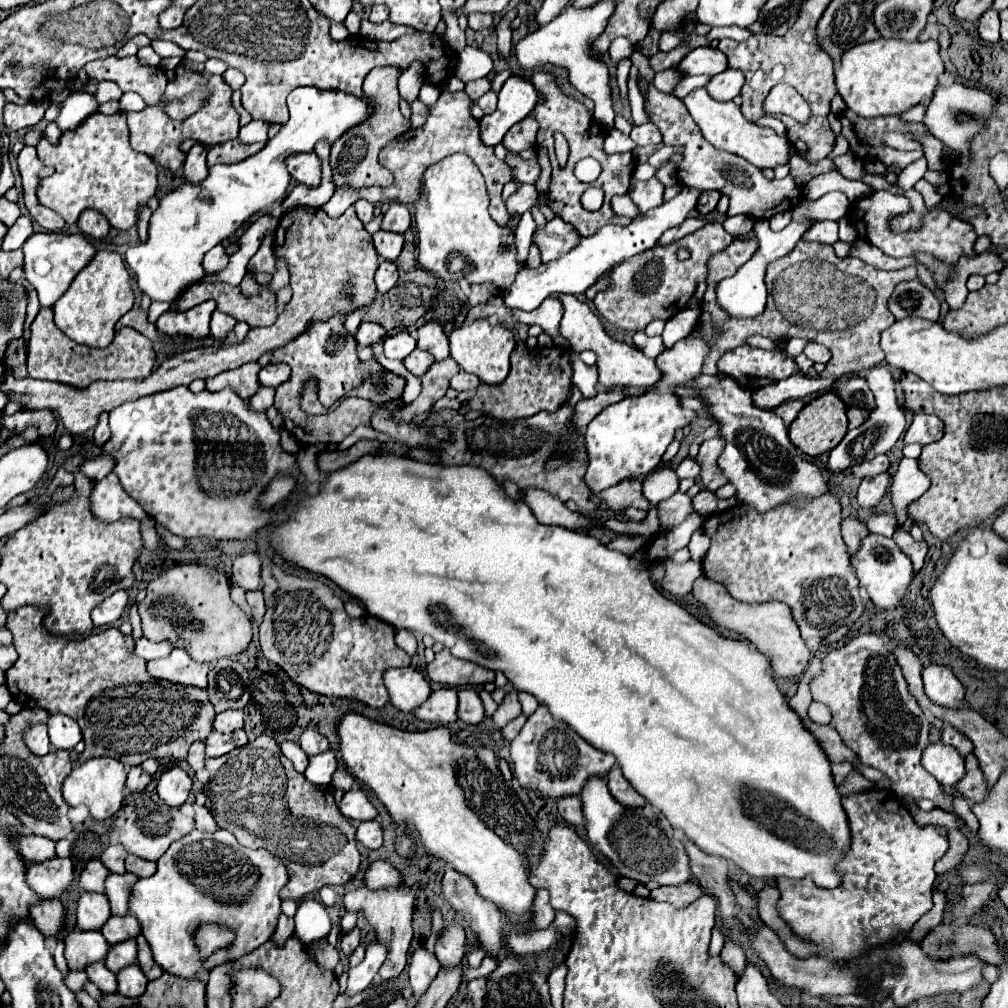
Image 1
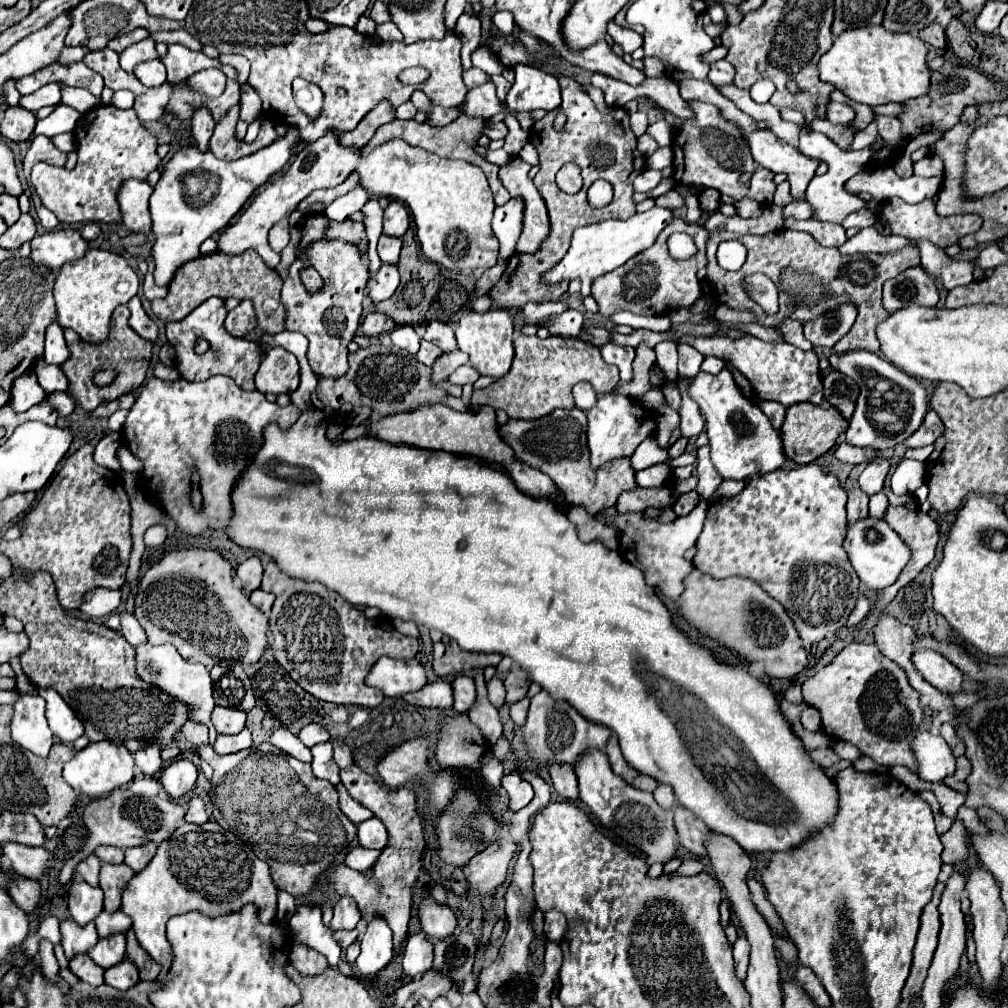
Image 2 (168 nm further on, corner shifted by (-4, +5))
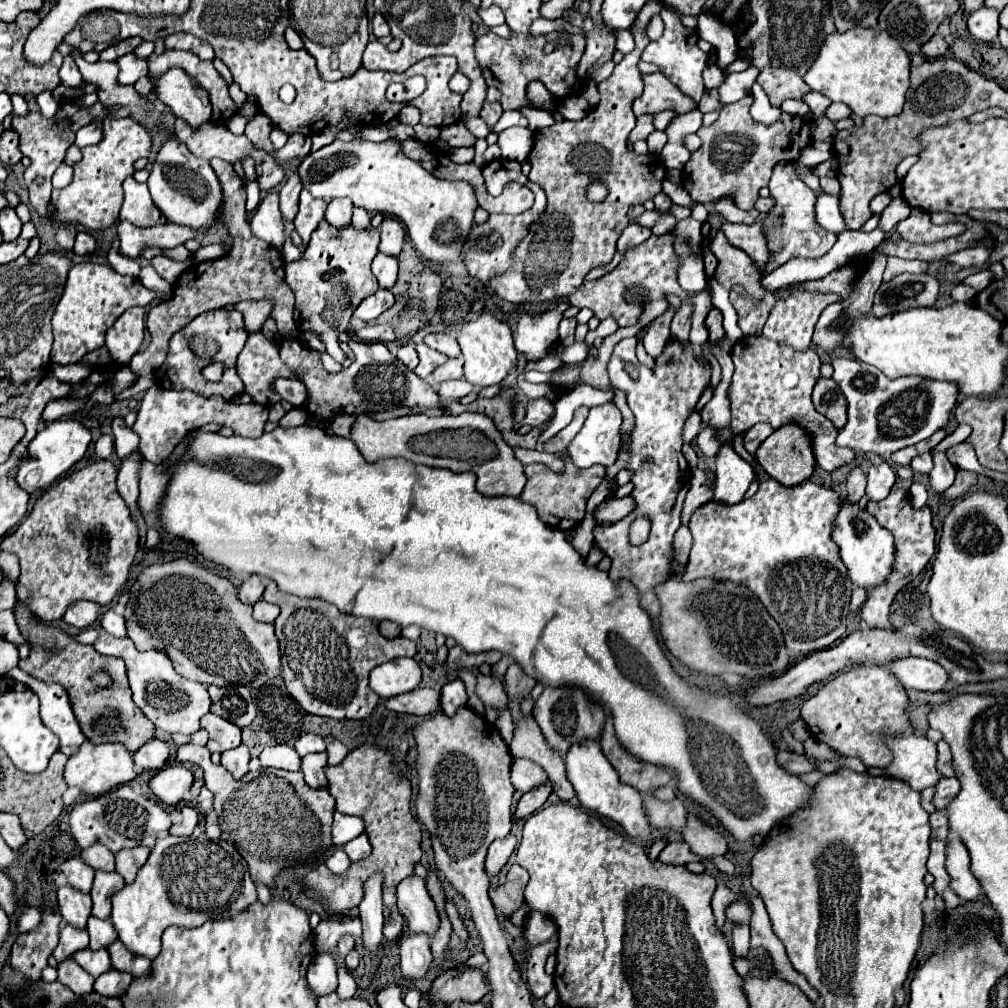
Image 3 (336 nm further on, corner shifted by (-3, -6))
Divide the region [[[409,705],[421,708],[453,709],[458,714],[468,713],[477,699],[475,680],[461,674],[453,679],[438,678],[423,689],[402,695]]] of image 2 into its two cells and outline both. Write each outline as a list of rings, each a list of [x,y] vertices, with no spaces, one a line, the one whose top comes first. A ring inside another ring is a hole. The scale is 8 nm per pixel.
[[[461,674],[451,679],[454,691],[453,710],[458,714],[468,713],[477,699],[475,680],[469,675]]]
[[[438,678],[428,682],[423,689],[402,695],[409,705],[421,708],[451,709],[454,705],[454,691],[451,679]]]

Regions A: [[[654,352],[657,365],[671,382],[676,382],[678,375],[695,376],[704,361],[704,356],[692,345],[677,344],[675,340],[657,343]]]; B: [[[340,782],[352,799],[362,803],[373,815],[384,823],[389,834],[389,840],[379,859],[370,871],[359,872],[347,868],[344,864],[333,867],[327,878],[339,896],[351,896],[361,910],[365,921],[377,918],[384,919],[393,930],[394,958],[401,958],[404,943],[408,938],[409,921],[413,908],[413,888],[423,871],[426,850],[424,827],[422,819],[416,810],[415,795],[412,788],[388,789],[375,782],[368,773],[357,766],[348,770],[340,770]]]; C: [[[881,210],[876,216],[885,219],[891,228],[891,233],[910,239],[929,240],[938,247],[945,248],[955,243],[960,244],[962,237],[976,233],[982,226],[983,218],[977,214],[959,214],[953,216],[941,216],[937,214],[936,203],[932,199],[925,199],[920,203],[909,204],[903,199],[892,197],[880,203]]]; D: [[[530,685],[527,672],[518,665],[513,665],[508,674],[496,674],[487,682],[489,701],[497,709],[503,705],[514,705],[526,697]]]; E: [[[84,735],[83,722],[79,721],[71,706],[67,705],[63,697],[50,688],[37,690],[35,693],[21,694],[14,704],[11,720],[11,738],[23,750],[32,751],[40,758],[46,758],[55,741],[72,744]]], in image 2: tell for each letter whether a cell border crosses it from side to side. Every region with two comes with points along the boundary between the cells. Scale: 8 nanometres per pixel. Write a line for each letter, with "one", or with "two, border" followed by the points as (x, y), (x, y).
A: two, border (678, 344), (677, 372), (679, 374)
B: one
C: one
D: two, border (504, 675), (505, 690), (504, 704)
E: two, border (37, 690), (45, 703), (46, 720), (55, 740)

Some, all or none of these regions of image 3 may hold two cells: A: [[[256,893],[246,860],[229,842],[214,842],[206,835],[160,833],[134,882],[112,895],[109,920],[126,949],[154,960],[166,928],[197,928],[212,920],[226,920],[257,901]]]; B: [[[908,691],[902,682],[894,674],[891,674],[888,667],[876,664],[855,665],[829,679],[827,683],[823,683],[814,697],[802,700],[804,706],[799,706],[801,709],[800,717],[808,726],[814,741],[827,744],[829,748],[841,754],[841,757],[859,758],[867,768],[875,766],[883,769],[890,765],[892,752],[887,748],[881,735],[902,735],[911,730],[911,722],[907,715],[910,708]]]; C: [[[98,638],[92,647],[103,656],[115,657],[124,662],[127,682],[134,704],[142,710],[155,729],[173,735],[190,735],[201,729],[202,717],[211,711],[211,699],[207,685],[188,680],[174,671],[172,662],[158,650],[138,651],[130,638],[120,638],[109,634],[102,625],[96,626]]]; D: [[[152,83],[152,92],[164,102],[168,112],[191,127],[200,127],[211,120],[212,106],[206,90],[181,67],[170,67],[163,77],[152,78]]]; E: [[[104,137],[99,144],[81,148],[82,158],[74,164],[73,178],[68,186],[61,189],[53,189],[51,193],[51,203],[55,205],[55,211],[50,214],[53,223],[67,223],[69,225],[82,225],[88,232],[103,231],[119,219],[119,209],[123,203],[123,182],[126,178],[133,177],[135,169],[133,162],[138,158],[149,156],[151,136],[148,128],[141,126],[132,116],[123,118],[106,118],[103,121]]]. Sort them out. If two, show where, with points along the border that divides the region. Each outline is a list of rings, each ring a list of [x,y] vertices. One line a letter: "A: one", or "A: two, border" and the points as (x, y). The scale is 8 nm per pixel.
A: one
B: one
C: one
D: one
E: one

